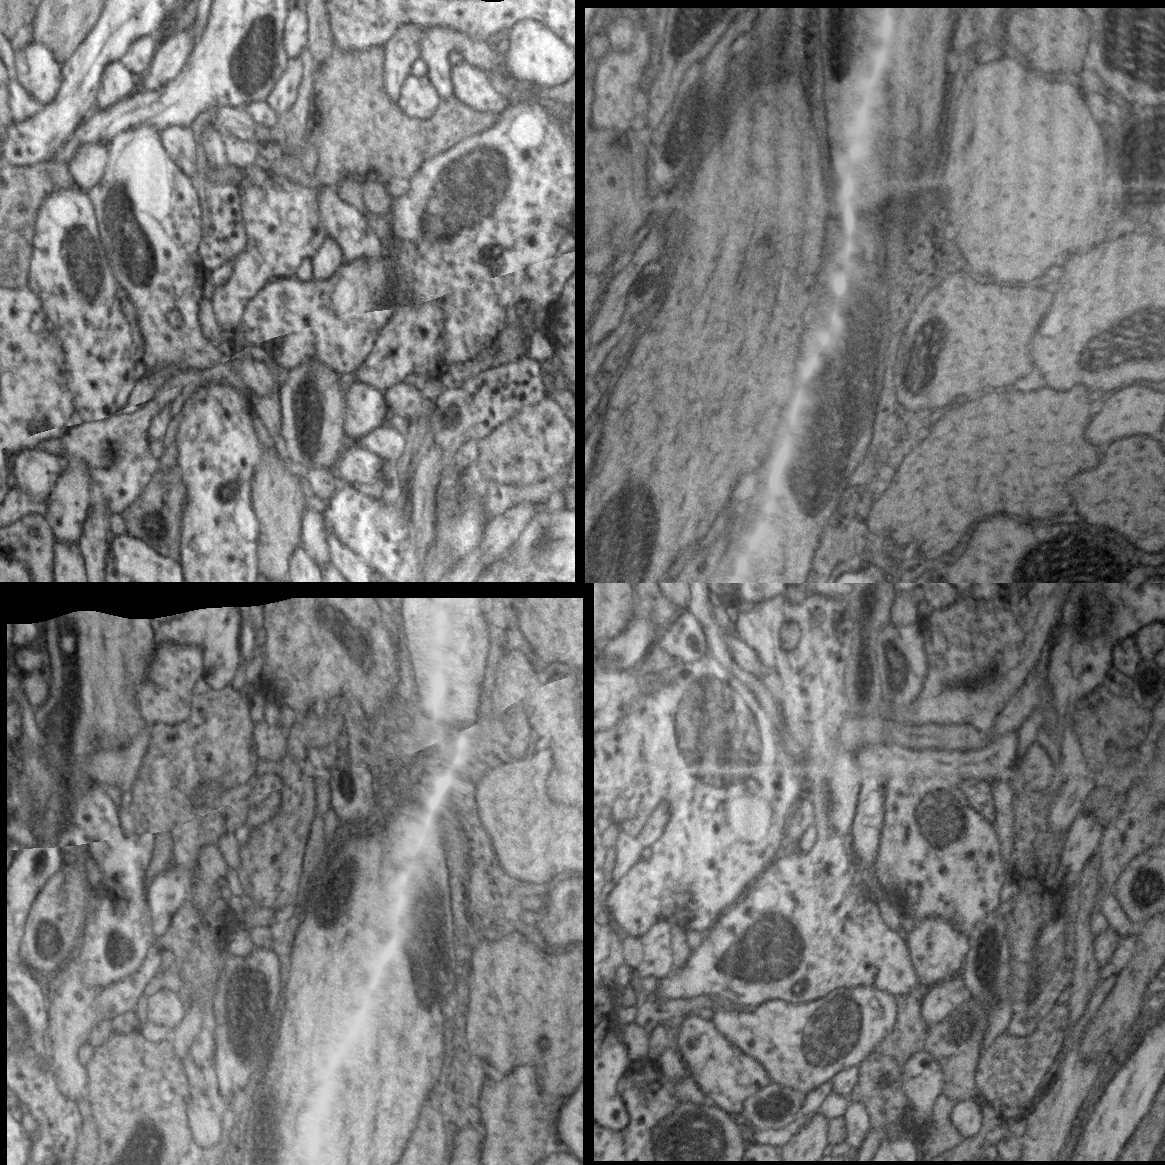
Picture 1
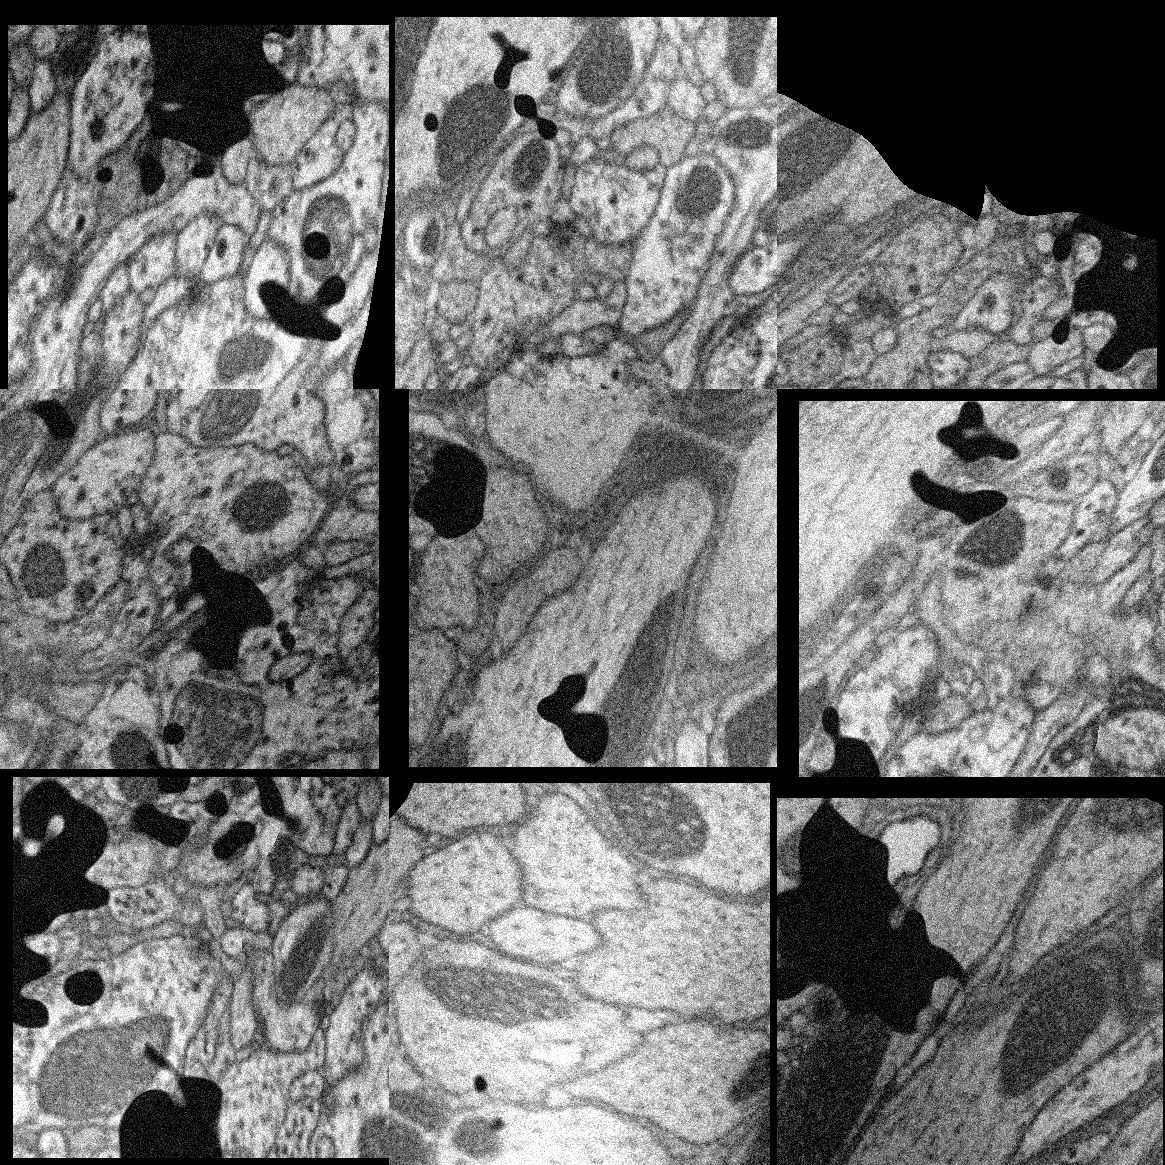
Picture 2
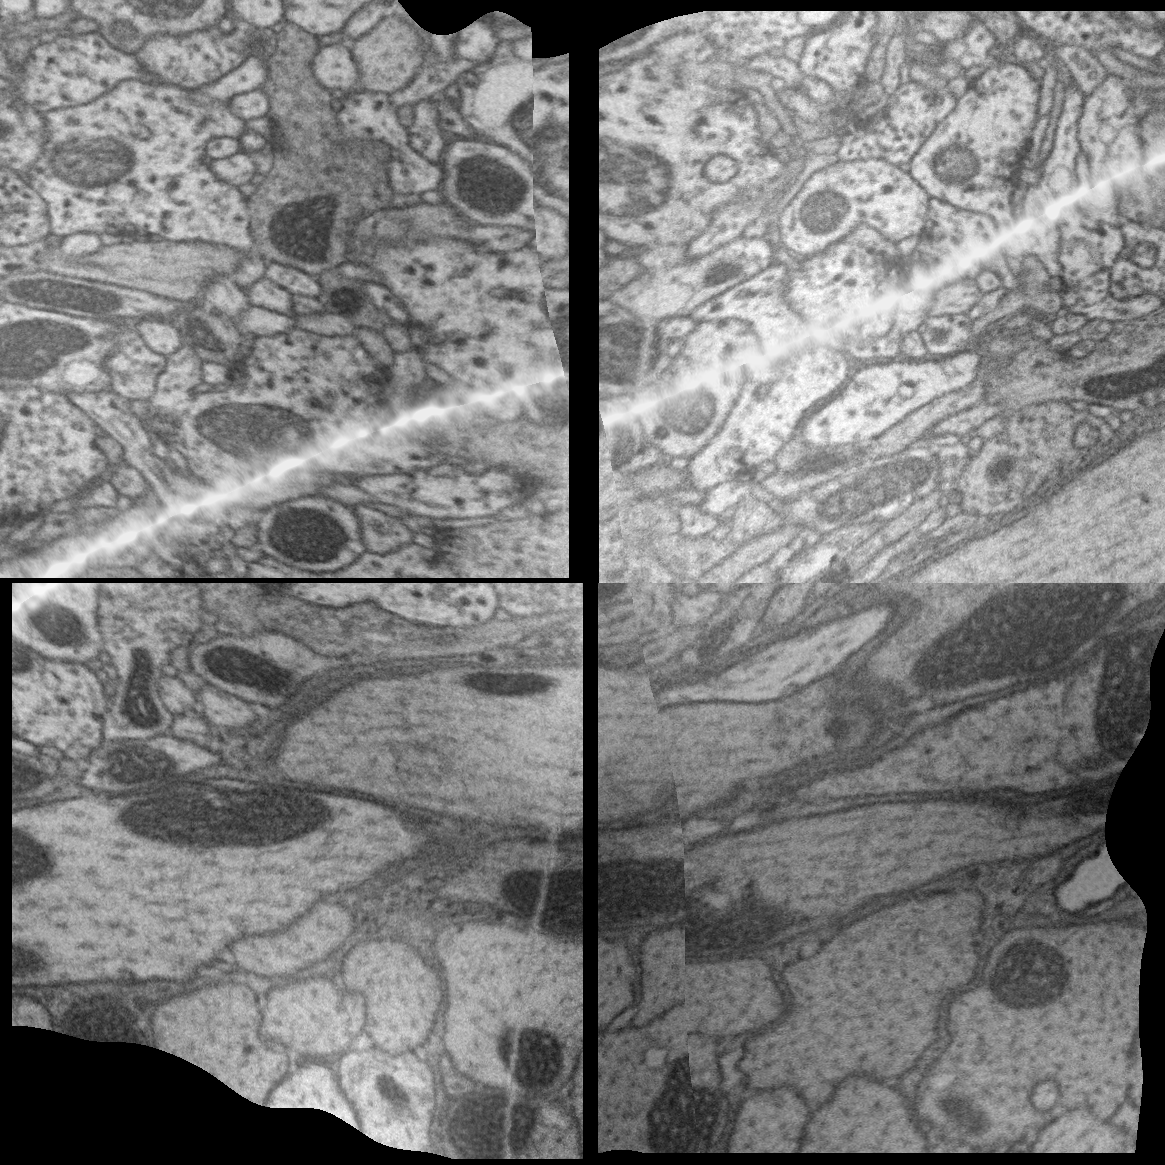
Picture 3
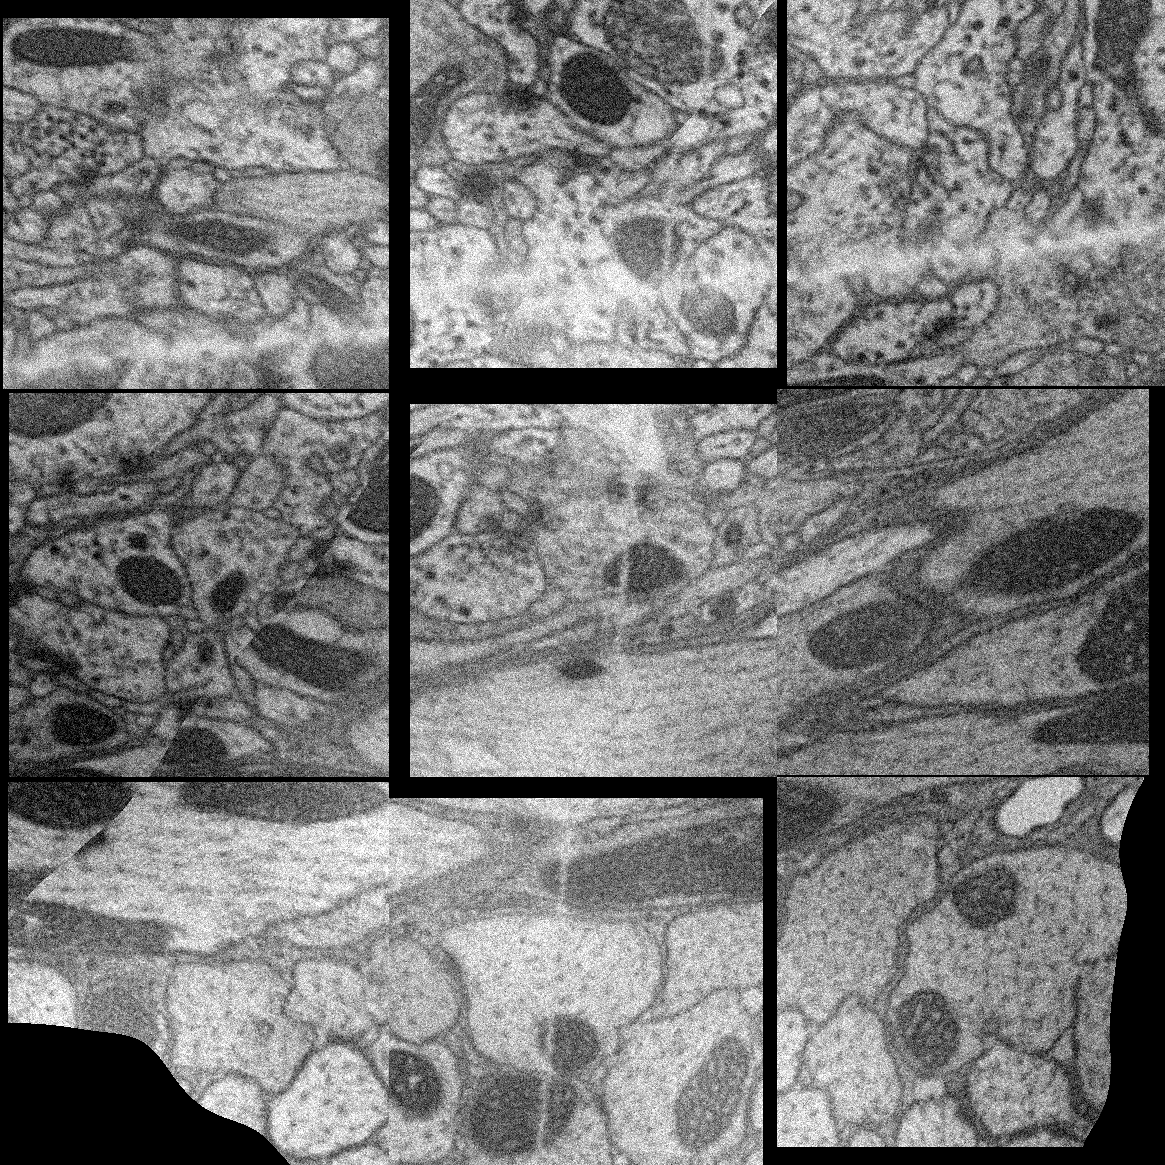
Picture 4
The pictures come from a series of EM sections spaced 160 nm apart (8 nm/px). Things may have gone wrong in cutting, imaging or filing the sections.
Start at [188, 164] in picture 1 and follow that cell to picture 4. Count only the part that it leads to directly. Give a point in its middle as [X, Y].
[9, 105]

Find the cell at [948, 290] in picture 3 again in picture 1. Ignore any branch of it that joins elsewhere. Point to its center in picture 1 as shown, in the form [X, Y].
[807, 1147]

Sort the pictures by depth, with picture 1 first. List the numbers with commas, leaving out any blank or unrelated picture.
1, 2, 4, 3

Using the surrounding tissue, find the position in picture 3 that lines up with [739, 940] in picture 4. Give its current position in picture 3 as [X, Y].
[713, 1000]

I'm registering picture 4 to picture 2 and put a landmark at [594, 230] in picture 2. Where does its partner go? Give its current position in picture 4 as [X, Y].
[82, 654]

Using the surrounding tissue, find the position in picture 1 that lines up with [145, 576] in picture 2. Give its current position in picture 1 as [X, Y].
[846, 858]

